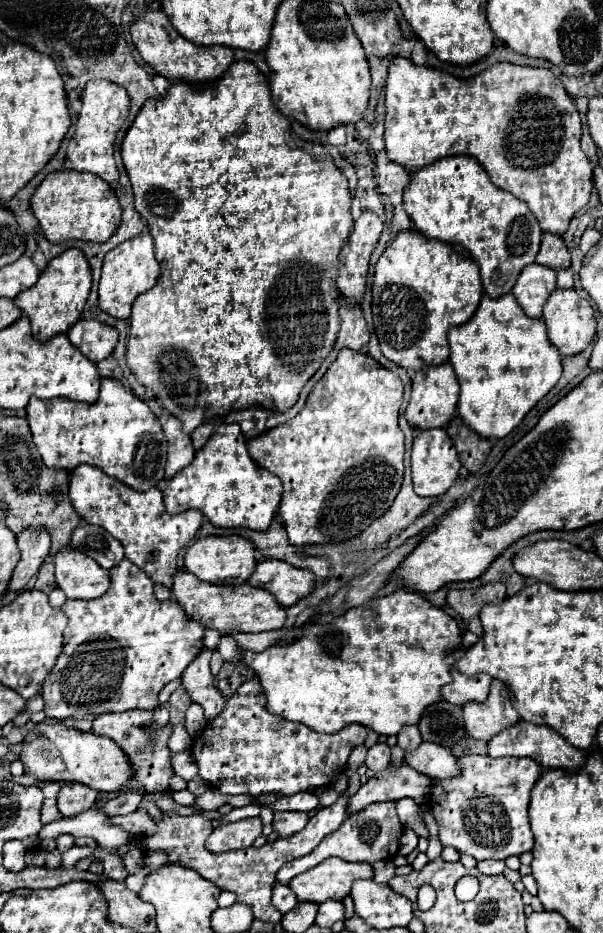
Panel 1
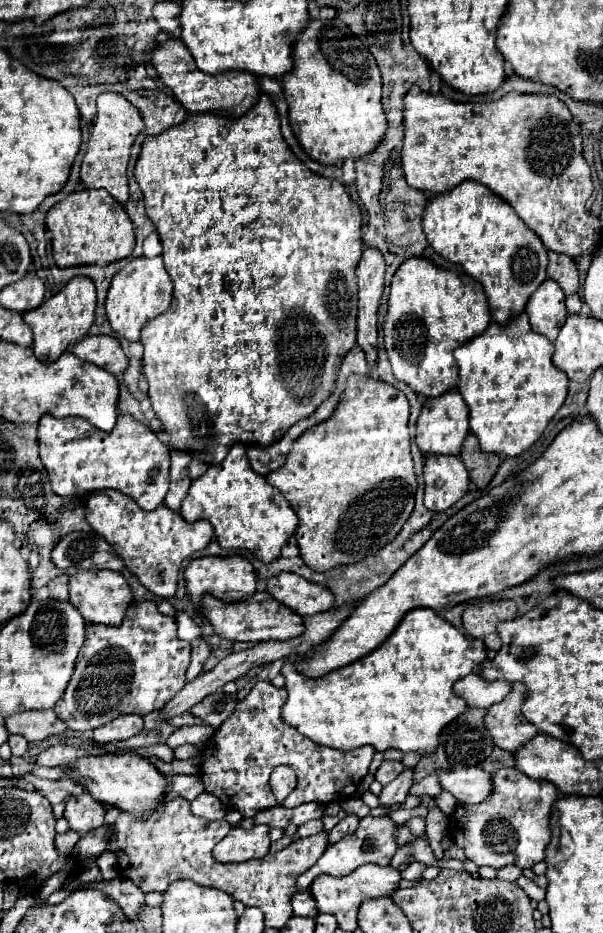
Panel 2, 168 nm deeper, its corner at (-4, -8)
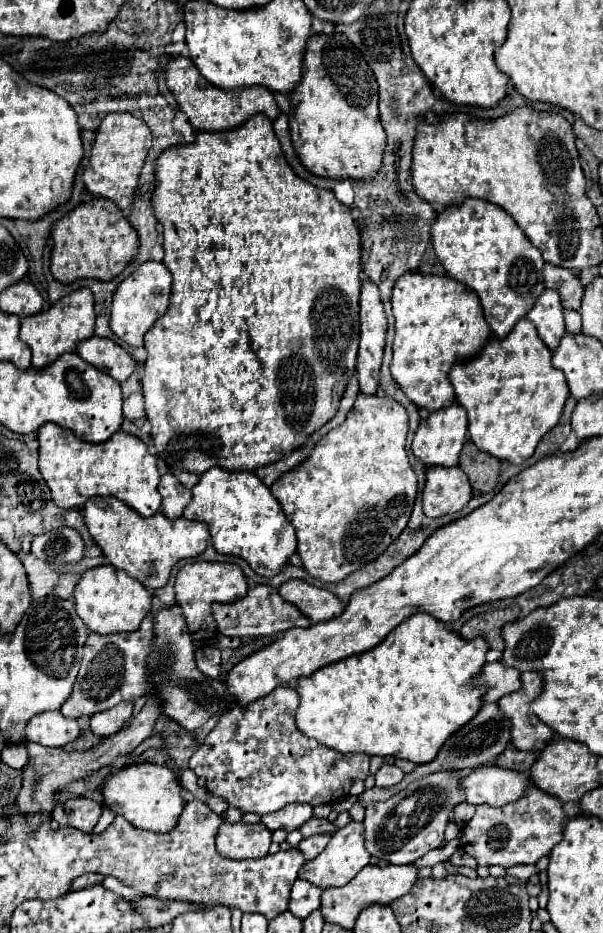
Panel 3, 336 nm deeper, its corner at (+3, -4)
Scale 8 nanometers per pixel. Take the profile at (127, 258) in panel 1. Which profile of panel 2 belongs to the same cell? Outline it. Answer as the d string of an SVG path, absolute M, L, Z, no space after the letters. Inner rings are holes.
M162 256L134 258L112 280L106 298L106 316L114 332L118 332L128 342L138 342L144 324L154 316L166 312L170 300L172 300L172 280L162 264Z

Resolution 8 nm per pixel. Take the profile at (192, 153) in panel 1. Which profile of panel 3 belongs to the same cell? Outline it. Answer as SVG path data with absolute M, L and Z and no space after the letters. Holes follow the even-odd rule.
M255 114L241 126L225 132L195 132L193 142L183 142L165 148L155 164L155 192L151 208L163 226L163 264L173 276L171 300L167 312L145 334L147 360L143 364L143 396L145 412L151 422L151 436L157 456L169 470L205 472L213 466L229 470L253 470L273 460L281 460L289 450L301 446L305 438L331 420L339 408L345 380L355 370L359 346L359 290L361 290L361 238L353 220L353 210L341 204L333 190L323 190L299 178L281 154L279 140L273 134L273 124L267 116Z

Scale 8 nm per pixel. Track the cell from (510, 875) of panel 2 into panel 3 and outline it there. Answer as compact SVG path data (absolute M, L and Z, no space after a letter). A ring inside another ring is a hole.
M511 866L511 868L507 868L507 874L511 874L511 876L517 876L517 878L521 878L521 880L529 880L529 876L531 874L535 874L537 870L535 870L535 866Z

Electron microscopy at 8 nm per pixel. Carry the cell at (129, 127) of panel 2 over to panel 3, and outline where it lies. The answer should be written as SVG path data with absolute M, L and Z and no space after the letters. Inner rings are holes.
M107 112L95 132L95 142L89 156L89 166L83 170L83 182L95 196L105 196L121 210L129 210L133 202L133 190L151 144L151 132L141 118L129 112Z

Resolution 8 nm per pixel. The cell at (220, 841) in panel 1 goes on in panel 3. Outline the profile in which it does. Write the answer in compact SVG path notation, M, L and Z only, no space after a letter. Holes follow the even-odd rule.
M223 822L215 844L217 852L225 858L263 858L271 844L271 832L263 824Z

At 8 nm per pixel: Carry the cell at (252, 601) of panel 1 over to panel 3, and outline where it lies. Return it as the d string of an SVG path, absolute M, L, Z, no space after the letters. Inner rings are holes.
M257 584L253 586L243 600L233 604L213 604L213 618L217 622L217 632L225 636L237 638L261 638L261 636L277 636L287 632L289 628L309 628L309 620L287 600L279 596L279 592L271 586Z

